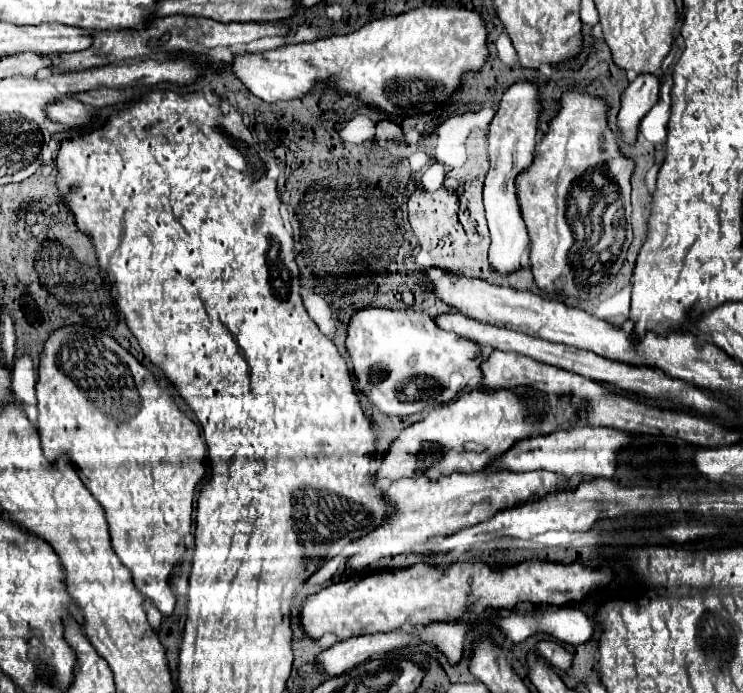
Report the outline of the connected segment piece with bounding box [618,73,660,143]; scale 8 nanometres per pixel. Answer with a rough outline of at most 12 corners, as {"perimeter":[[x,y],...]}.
{"perimeter":[[640,73],[622,95],[618,125],[634,143],[640,119],[658,101],[660,79]]}

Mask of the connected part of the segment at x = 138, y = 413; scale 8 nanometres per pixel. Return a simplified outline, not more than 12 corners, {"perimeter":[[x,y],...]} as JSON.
{"perimeter":[[50,331],[38,435],[104,509],[136,589],[168,581],[208,457],[112,335]]}

